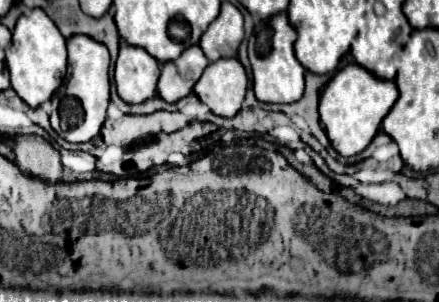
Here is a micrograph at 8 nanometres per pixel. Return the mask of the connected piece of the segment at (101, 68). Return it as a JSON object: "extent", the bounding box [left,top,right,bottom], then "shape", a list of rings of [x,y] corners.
{"extent":[51,36,109,142],"shape":[[[71,36],[67,50],[71,74],[51,98],[51,128],[67,142],[89,142],[99,134],[109,104],[109,50],[89,36]]]}

